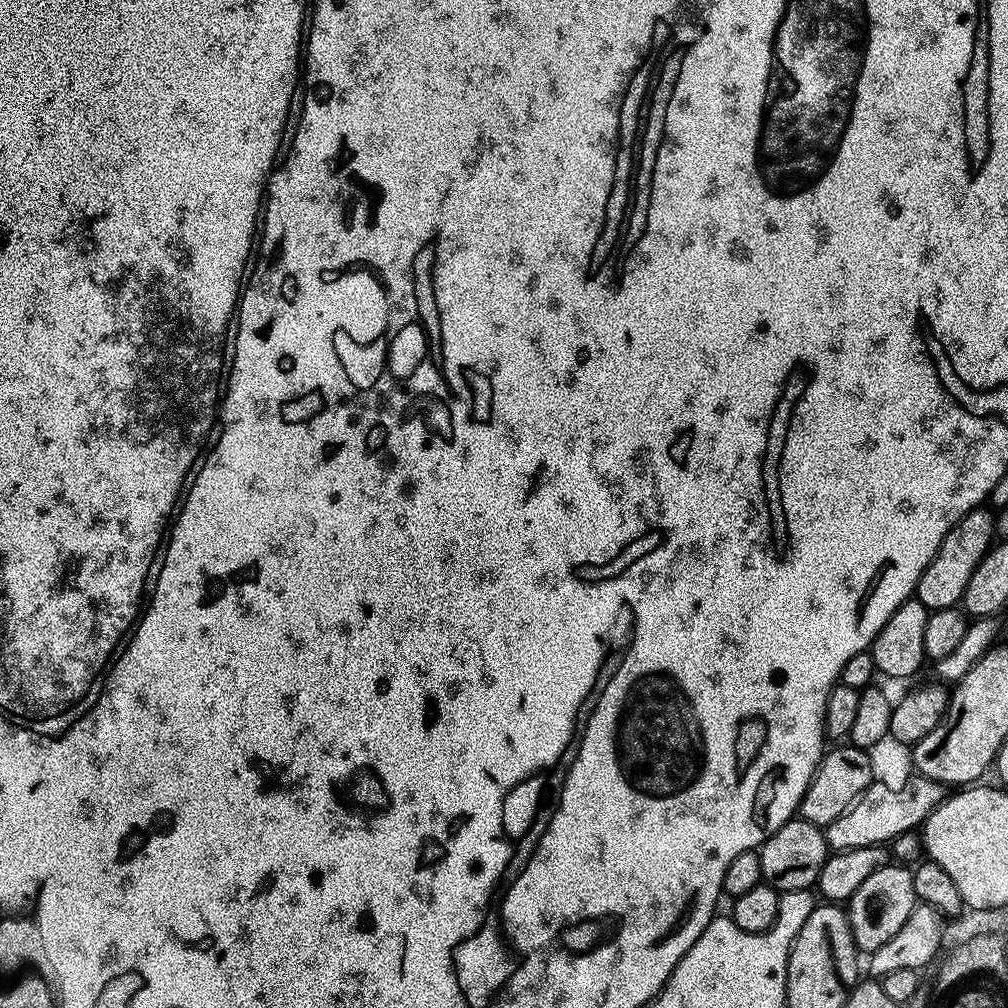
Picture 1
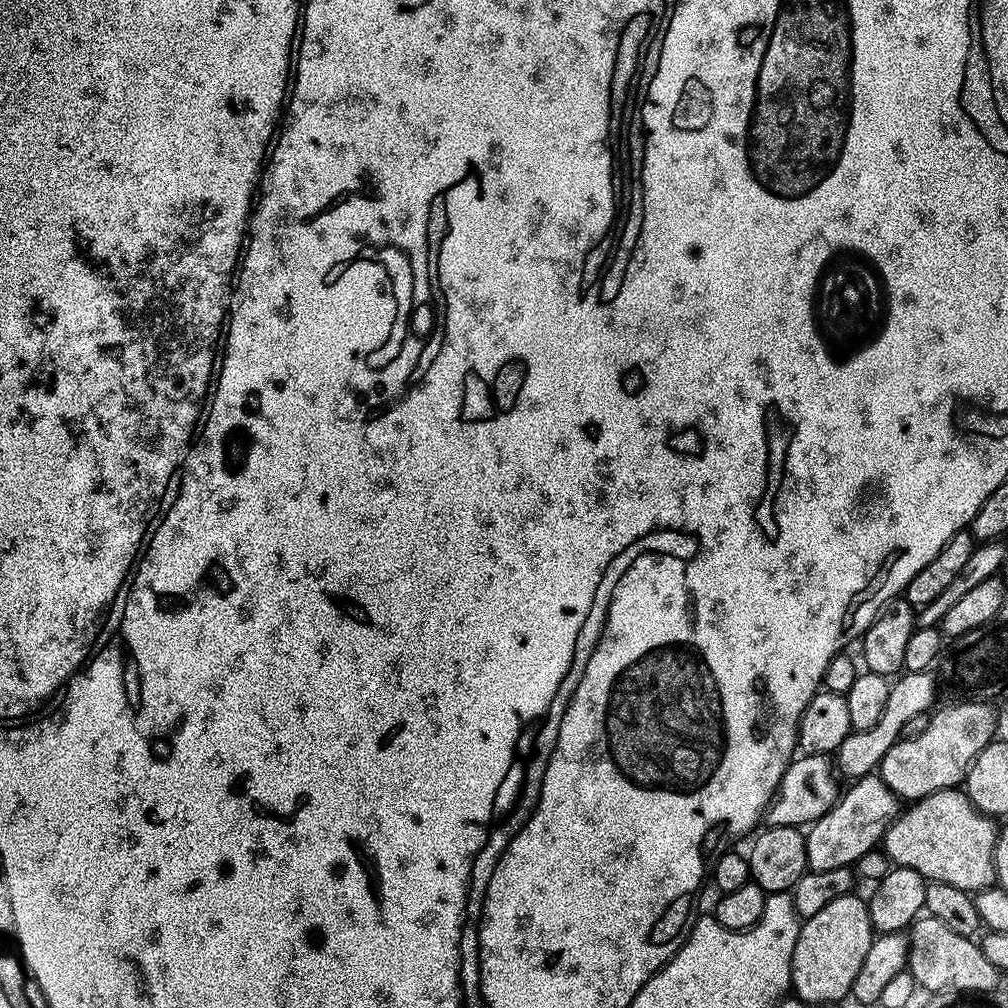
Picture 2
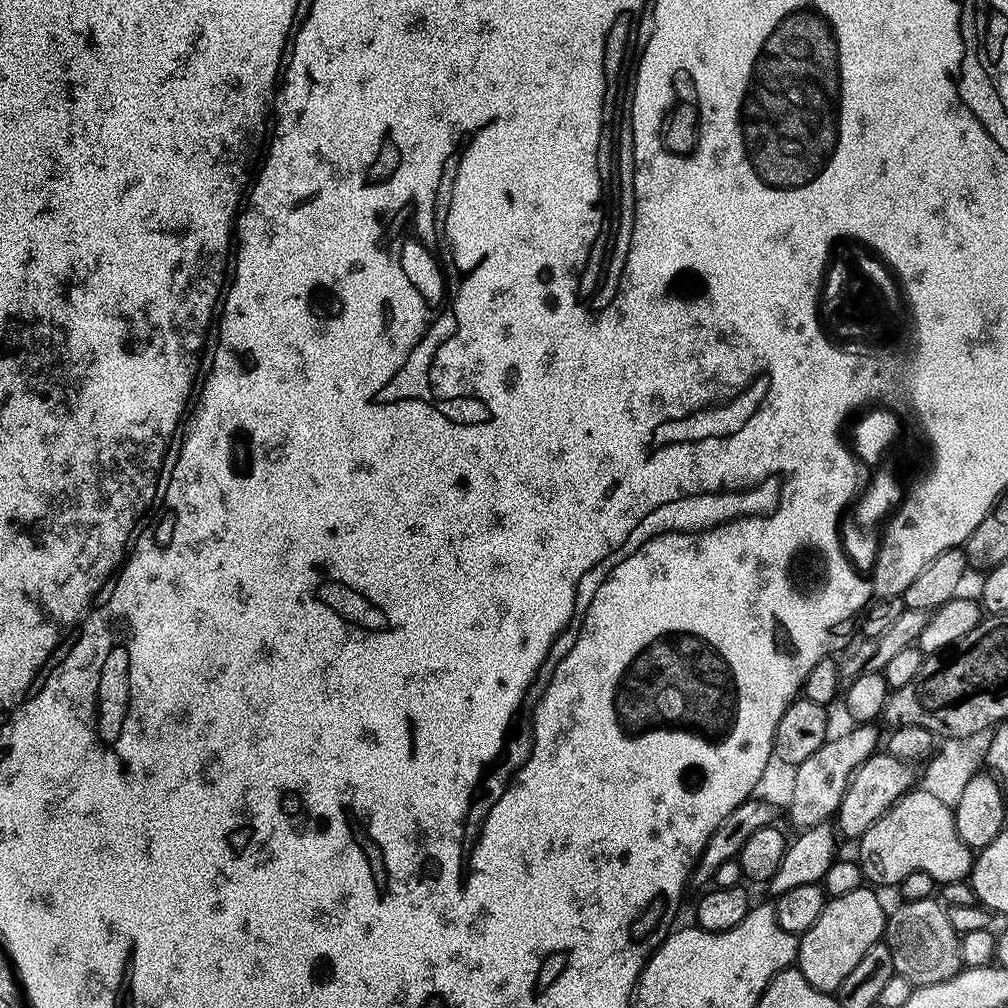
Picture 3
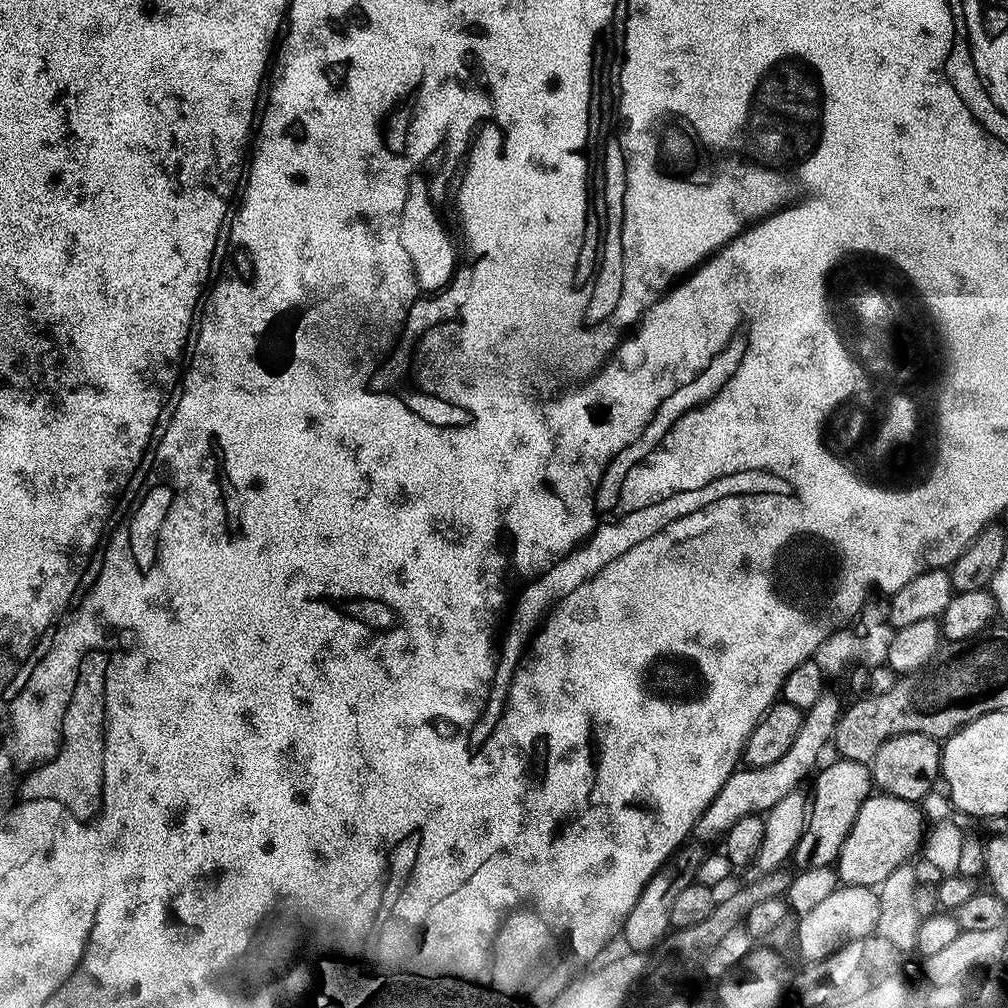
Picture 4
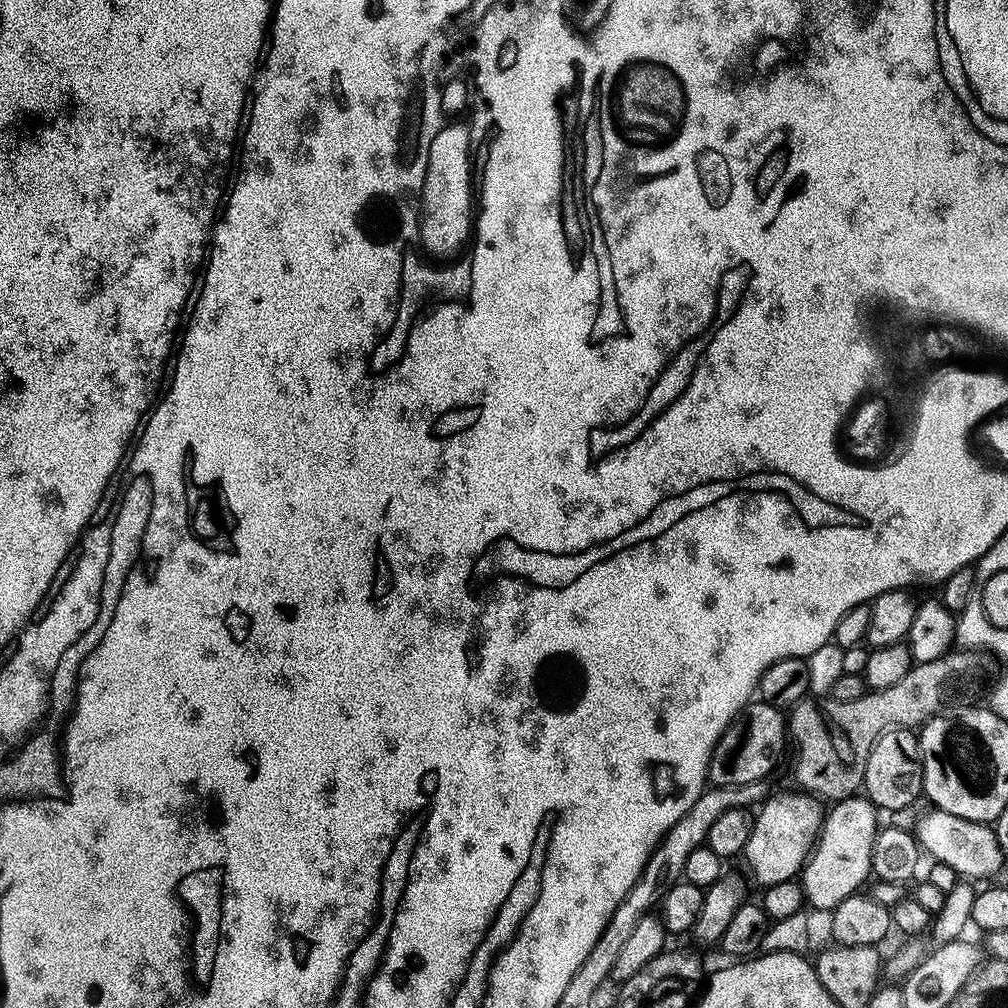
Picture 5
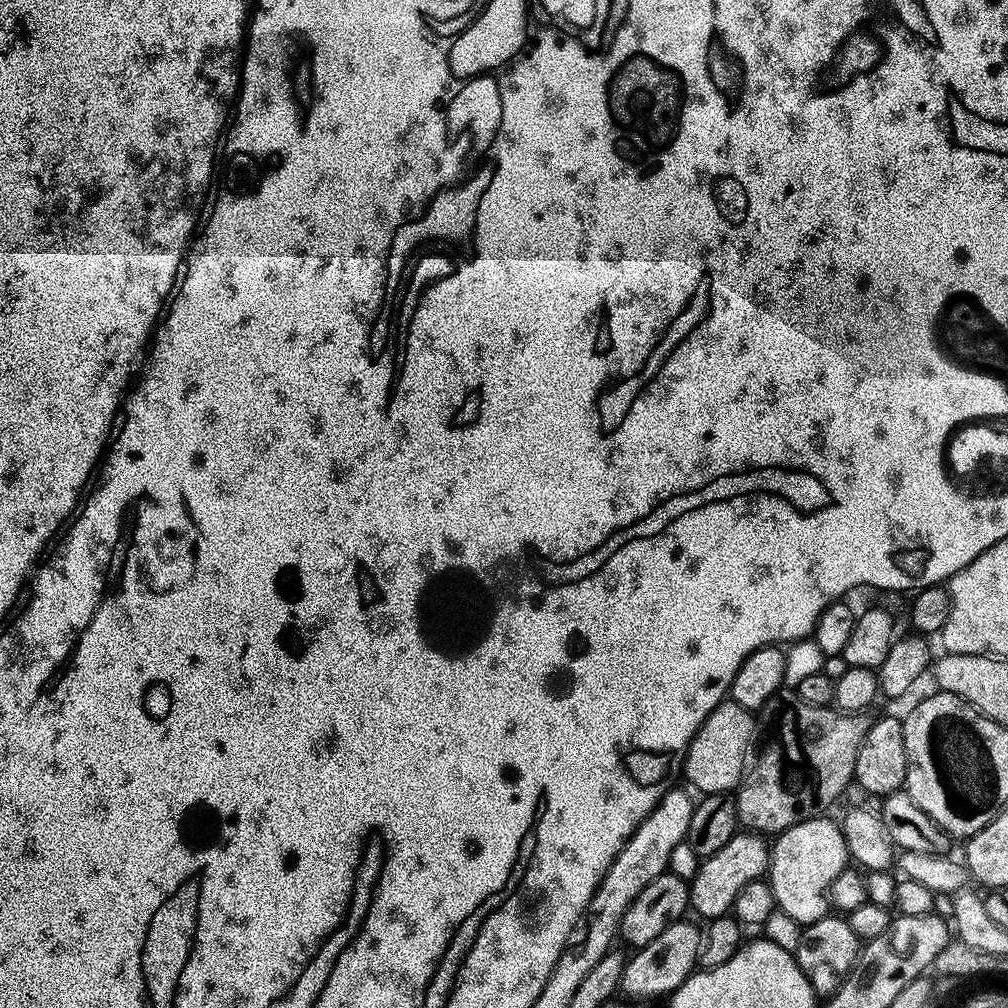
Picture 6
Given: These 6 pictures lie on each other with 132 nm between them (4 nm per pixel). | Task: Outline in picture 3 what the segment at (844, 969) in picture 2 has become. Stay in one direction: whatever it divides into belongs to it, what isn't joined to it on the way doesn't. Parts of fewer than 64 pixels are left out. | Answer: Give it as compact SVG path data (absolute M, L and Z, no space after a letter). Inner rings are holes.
M868 886L858 890L850 890L850 894L831 897L825 903L822 914L799 937L795 963L798 970L819 992L829 994L839 993L842 981L858 966L858 961L864 957L870 946L881 943L885 935L886 909L884 904Z

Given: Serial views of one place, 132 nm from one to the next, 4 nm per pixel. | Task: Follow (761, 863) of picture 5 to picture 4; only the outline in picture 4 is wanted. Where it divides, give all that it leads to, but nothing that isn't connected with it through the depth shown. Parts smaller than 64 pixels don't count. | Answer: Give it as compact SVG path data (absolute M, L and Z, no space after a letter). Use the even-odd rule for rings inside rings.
M843 758L826 764L811 781L808 823L804 825L804 833L794 853L795 867L800 870L818 866L830 868L839 861L842 846L854 826L854 818L858 818L858 810L862 810L862 802L866 802L866 798L874 792L872 769L868 764Z

